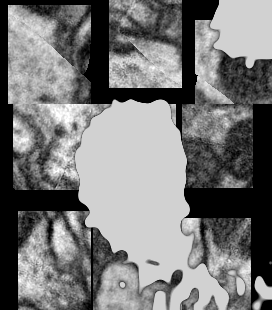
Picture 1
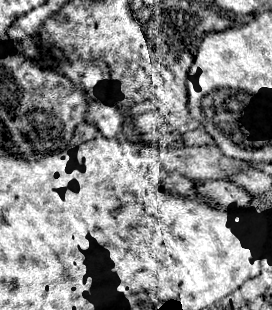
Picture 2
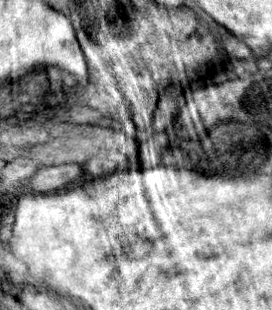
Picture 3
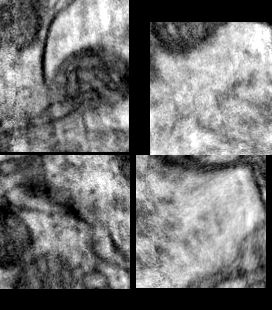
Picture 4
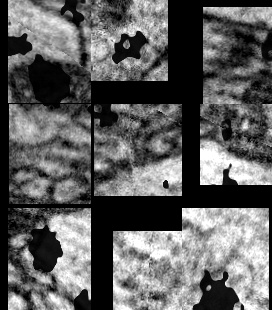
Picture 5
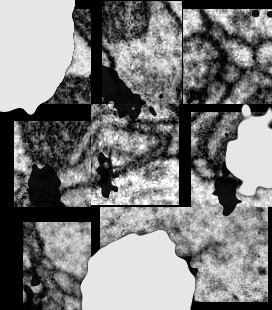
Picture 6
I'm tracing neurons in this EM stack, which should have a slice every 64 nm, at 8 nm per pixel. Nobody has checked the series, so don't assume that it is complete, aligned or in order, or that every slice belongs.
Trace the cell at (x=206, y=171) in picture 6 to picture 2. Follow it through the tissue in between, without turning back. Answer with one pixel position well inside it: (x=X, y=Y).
(x=84, y=132)

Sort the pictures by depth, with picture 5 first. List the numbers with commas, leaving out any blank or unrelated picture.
5, 4, 3, 2, 1, 6

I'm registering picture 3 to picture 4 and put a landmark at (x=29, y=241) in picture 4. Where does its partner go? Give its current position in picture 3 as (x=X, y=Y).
(x=243, y=106)

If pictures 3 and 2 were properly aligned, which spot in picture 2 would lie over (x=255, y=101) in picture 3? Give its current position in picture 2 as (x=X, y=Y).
(x=10, y=92)

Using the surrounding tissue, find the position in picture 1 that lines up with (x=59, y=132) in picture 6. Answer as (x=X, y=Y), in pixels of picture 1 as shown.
(x=255, y=81)

